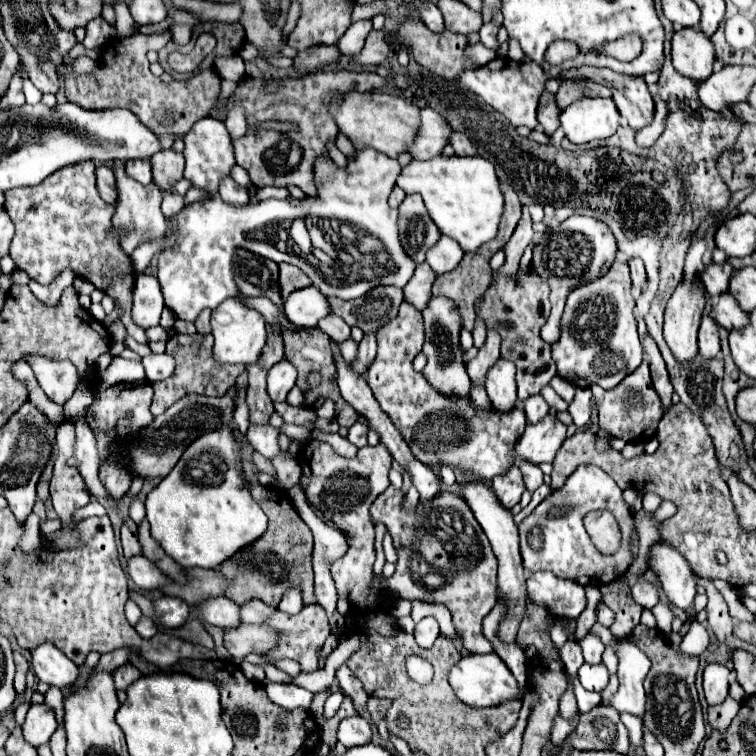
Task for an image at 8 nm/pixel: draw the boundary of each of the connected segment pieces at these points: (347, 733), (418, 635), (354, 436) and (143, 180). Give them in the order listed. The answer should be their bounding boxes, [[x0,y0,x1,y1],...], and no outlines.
[[338,716,372,748],[414,616,440,648],[348,422,368,448],[126,158,152,184]]

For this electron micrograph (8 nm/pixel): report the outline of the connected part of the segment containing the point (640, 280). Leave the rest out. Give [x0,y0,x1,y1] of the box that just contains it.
[628,258,648,286]

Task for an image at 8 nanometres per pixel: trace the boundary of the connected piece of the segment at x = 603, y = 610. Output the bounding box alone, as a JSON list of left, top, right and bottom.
[596,602,614,628]

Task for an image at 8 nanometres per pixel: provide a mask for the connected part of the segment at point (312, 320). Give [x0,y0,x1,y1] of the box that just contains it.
[284,286,328,328]

